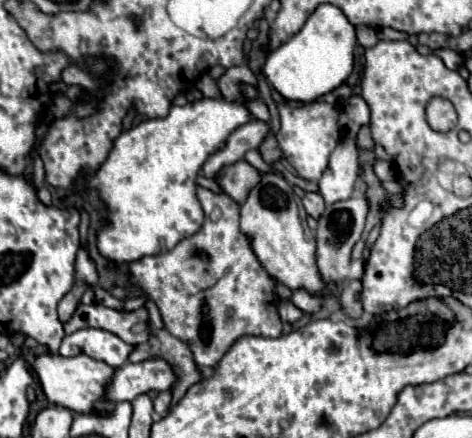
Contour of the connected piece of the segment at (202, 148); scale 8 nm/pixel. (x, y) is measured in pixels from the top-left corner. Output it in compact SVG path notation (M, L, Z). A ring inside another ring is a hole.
M240 85L242 101L198 99L186 105L172 105L164 119L146 119L124 131L114 149L88 179L106 203L108 221L98 231L98 249L116 263L130 263L144 255L170 251L184 233L196 233L204 223L204 211L196 201L196 175L208 153L220 149L226 137L240 125L252 121L246 103L258 99L254 85Z

